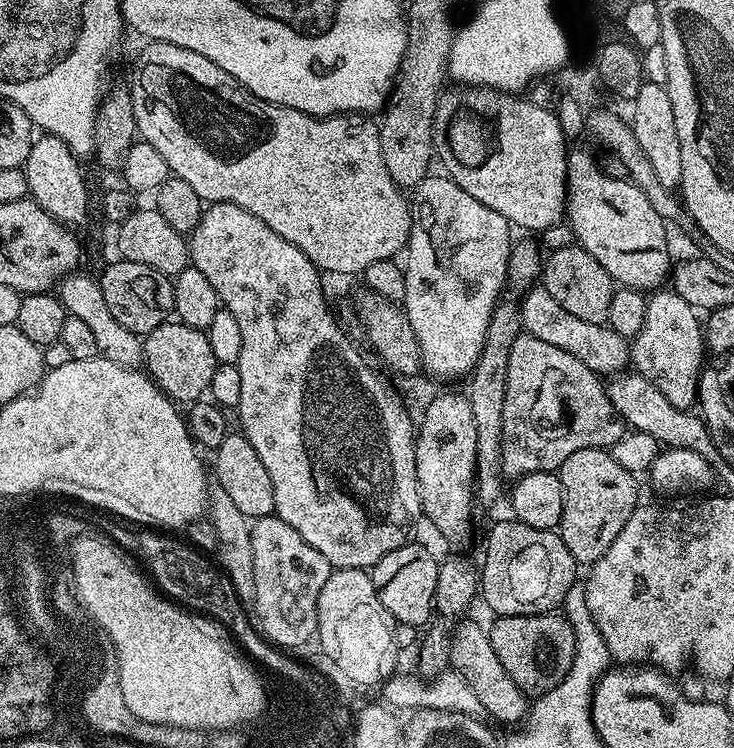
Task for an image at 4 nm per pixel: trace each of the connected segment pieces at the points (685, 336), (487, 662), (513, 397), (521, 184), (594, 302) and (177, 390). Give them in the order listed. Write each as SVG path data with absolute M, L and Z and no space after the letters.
M674 290L655 291L648 299L646 321L630 344L631 363L668 399L672 407L689 411L699 399L700 374L706 345L697 311Z
M468 624L465 628L458 629L456 633L451 633L448 658L456 673L466 678L466 686L474 690L478 702L482 702L487 715L492 715L494 719L501 720L504 724L512 724L508 726L519 725L527 717L530 707L529 697L524 695L524 691L510 678L510 674L506 674L502 662L498 662L498 654L494 654L494 646L485 629Z
M527 334L517 336L513 345L510 346L510 362L506 362L506 396L502 406L502 438L500 439L500 470L505 477L519 478L529 476L535 472L556 472L578 450L587 448L611 449L612 445L619 442L626 433L625 423L617 417L617 412L611 406L605 381L586 362L578 362L574 354L566 354L566 350L558 350L558 346L550 346L550 342L542 342L542 338L534 338Z
M465 87L464 92L460 96L460 105L452 112L452 121L444 128L444 112L438 110L432 119L432 146L438 160L444 163L443 171L448 179L454 181L462 190L466 190L466 194L470 194L470 198L478 198L478 202L482 202L484 206L490 206L490 210L494 210L498 214L502 214L502 218L508 220L509 225L515 226L517 229L529 228L536 234L543 233L544 229L561 223L566 216L566 201L568 198L568 154L570 151L569 141L566 139L563 126L557 113L551 107L543 108L535 105L529 98L521 98L516 94L507 92L498 92L494 88L473 88Z
M576 244L555 249L549 256L552 257L543 261L542 287L548 291L550 298L554 298L554 302L558 302L558 306L565 308L569 314L583 318L585 322L607 324L610 302L614 298L617 285L612 275L602 266L602 262L598 262L598 258Z
M167 320L162 326L156 327L148 332L144 341L144 366L149 375L156 381L157 387L169 399L177 403L185 404L195 403L201 399L207 392L210 382L213 380L214 370L217 363L214 358L214 352L210 347L207 333L203 329L188 327L177 320Z

